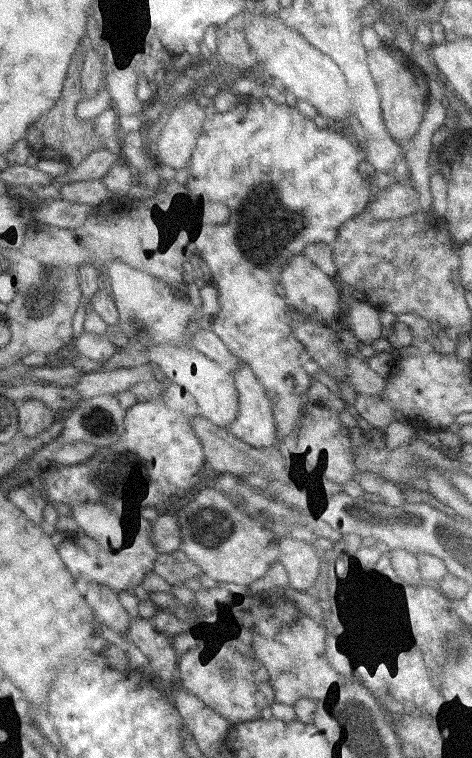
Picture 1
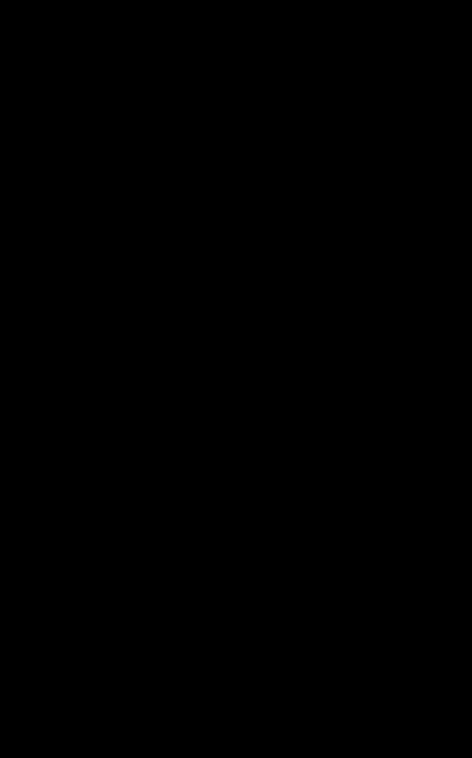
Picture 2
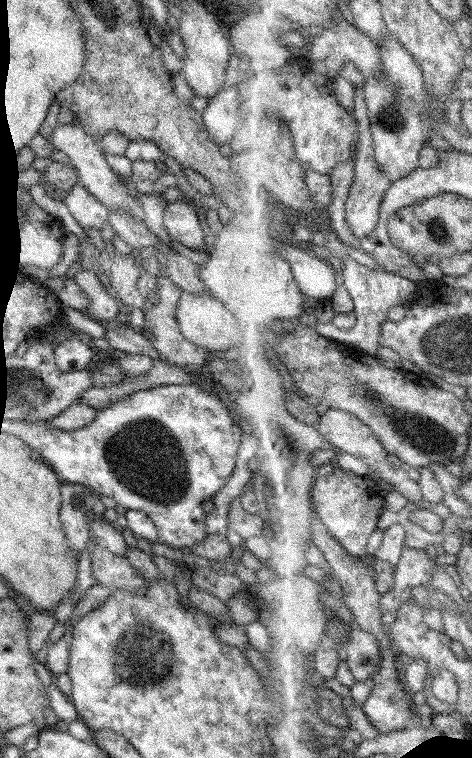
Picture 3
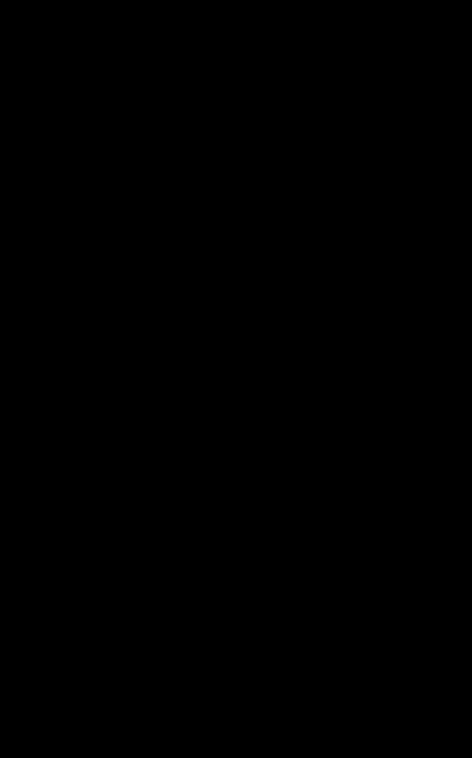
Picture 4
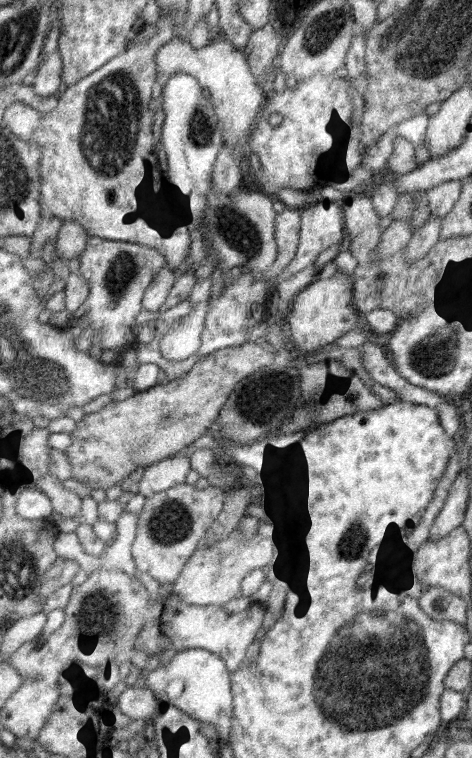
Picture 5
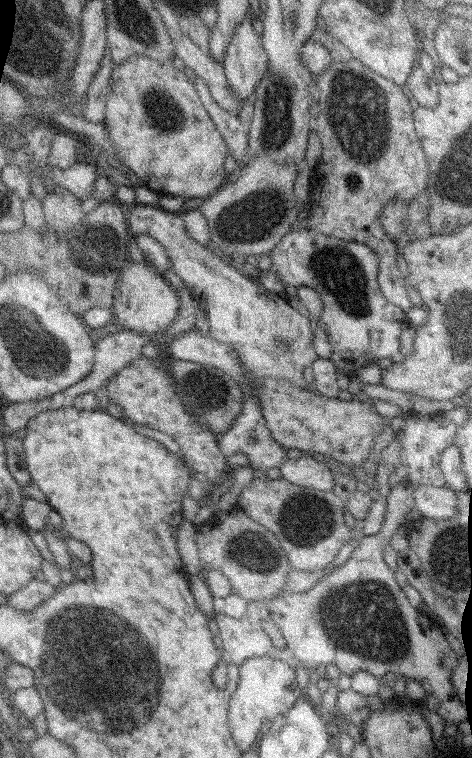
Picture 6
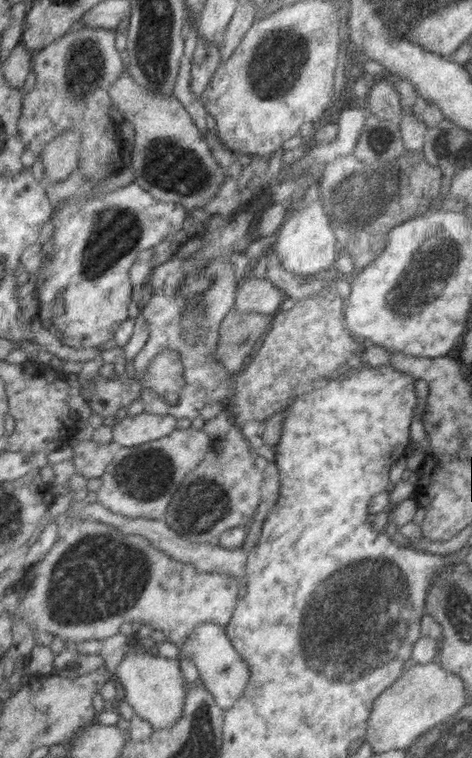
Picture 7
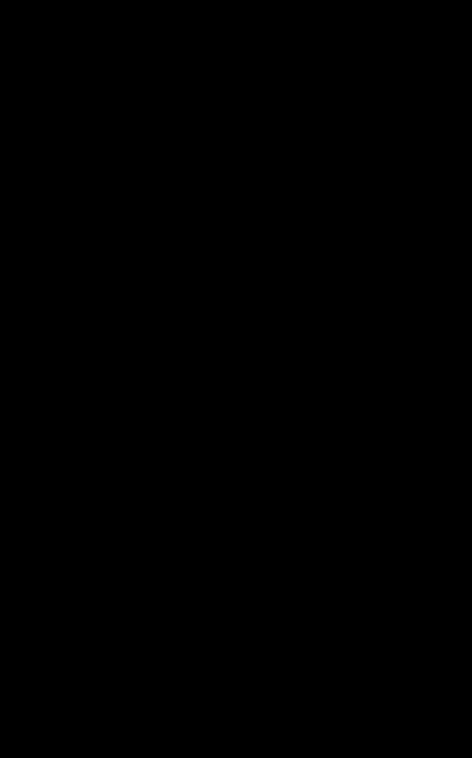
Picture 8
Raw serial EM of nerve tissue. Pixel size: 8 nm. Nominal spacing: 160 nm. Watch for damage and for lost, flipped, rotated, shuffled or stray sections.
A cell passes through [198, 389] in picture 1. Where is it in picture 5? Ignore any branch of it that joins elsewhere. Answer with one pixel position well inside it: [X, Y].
[325, 310]

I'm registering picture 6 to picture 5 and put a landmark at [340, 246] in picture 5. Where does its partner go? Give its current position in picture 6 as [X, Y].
[131, 246]

